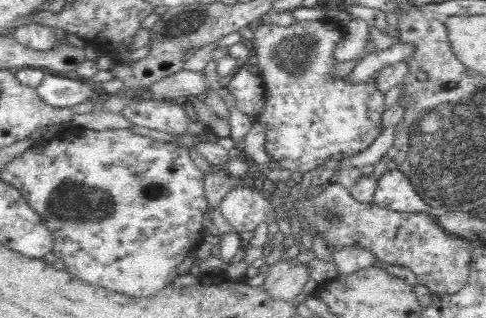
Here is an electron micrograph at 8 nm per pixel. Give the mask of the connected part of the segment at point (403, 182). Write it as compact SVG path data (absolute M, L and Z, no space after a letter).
M399 169L386 170L379 180L373 196L373 204L397 212L429 212L436 210L423 201L424 198L415 191L409 177Z

